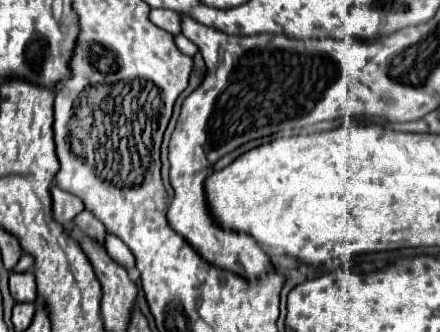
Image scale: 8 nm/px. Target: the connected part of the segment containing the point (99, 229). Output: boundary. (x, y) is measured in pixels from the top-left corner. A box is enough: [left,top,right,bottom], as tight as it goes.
[75,209,105,241]

